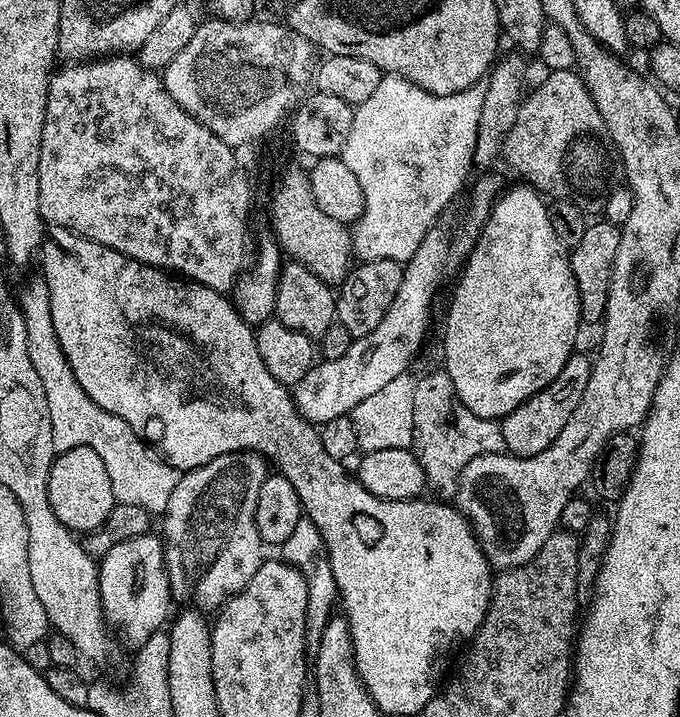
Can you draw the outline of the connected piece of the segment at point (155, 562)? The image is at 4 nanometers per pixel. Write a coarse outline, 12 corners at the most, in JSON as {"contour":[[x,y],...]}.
{"contour":[[159,535],[98,560],[107,619],[133,646],[174,608]]}

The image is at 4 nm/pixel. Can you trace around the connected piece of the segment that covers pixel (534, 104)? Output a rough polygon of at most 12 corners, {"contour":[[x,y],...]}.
{"contour":[[579,71],[525,95],[503,159],[603,213],[624,162]]}

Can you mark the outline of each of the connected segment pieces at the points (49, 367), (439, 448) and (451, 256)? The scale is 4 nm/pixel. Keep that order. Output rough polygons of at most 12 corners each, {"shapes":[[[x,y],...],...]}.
{"shapes":[[[44,279],[22,307],[57,453],[90,446],[117,504],[164,513],[181,469],[82,390]],[[448,372],[416,381],[411,451],[427,487],[456,497],[462,469],[505,453],[499,421],[457,398]],[[443,226],[406,261],[378,330],[294,386],[317,426],[405,375],[432,299],[470,251]]]}

